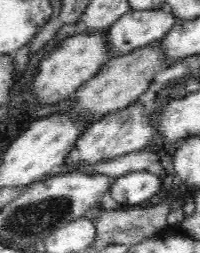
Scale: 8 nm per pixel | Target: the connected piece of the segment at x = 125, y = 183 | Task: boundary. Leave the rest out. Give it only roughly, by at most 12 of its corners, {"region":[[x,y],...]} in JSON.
{"region":[[153,169],[116,178],[110,193],[137,207],[161,192]]}

